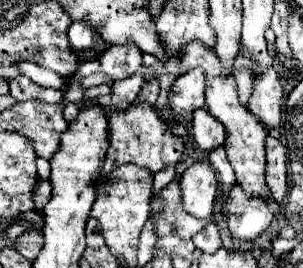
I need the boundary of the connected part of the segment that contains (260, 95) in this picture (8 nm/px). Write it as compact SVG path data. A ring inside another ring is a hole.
M275 69L255 71L255 87L249 99L249 111L265 127L277 129L281 125L281 115L283 115L281 101L283 101L283 89Z

